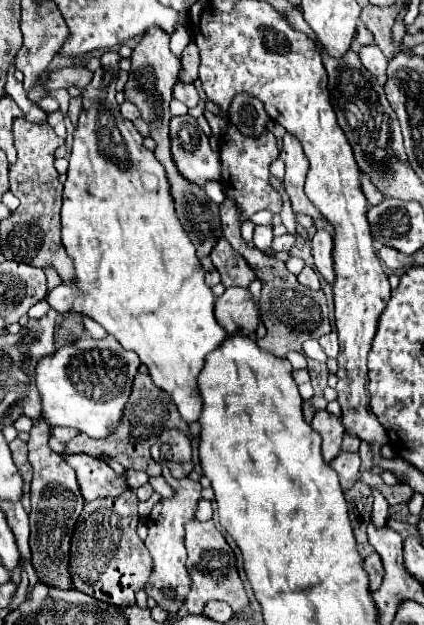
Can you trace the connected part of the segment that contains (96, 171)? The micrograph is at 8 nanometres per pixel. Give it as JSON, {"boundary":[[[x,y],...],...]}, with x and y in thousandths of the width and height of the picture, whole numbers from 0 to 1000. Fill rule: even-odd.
{"boundary":[[[248,82],[238,88],[238,107],[219,117],[219,130],[196,142],[196,184],[172,216],[177,226],[163,251],[158,290],[149,296],[144,334],[144,379],[177,424],[177,450],[116,466],[111,482],[134,501],[177,498],[224,510],[295,558],[318,562],[333,581],[351,587],[361,613],[399,629],[427,667],[455,677],[469,670],[479,648],[465,600],[483,568],[535,542],[535,530],[502,507],[507,475],[479,450],[483,434],[460,408],[460,395],[413,344],[384,264],[366,254],[361,242],[337,235],[337,219],[314,197],[281,181],[271,133],[281,126],[285,94],[276,82]]]}

